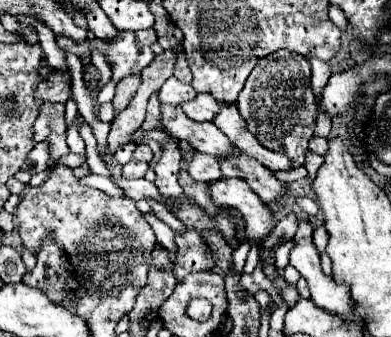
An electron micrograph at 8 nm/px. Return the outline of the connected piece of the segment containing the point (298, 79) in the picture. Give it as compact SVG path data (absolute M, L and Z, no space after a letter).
M274 52L262 58L250 72L238 96L238 112L246 120L248 132L262 146L274 152L284 152L296 166L302 166L318 116L310 88L310 62L296 52Z

